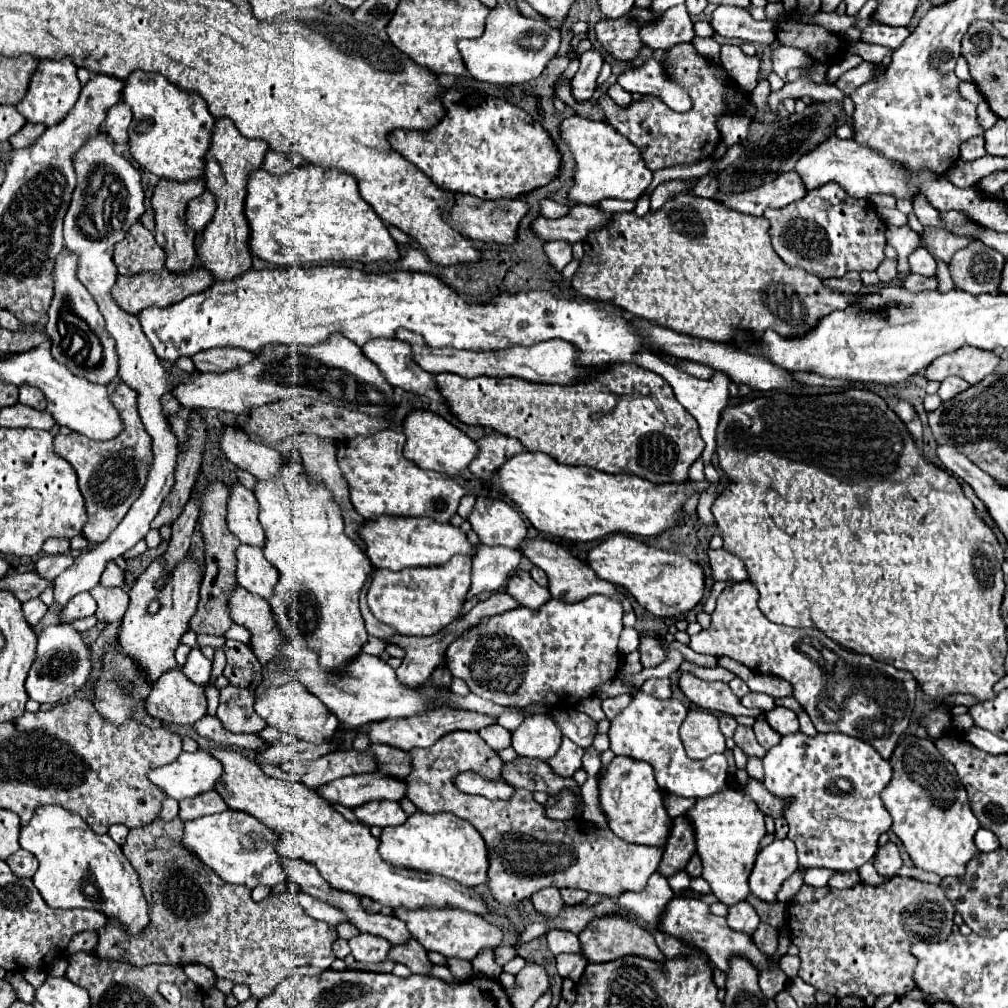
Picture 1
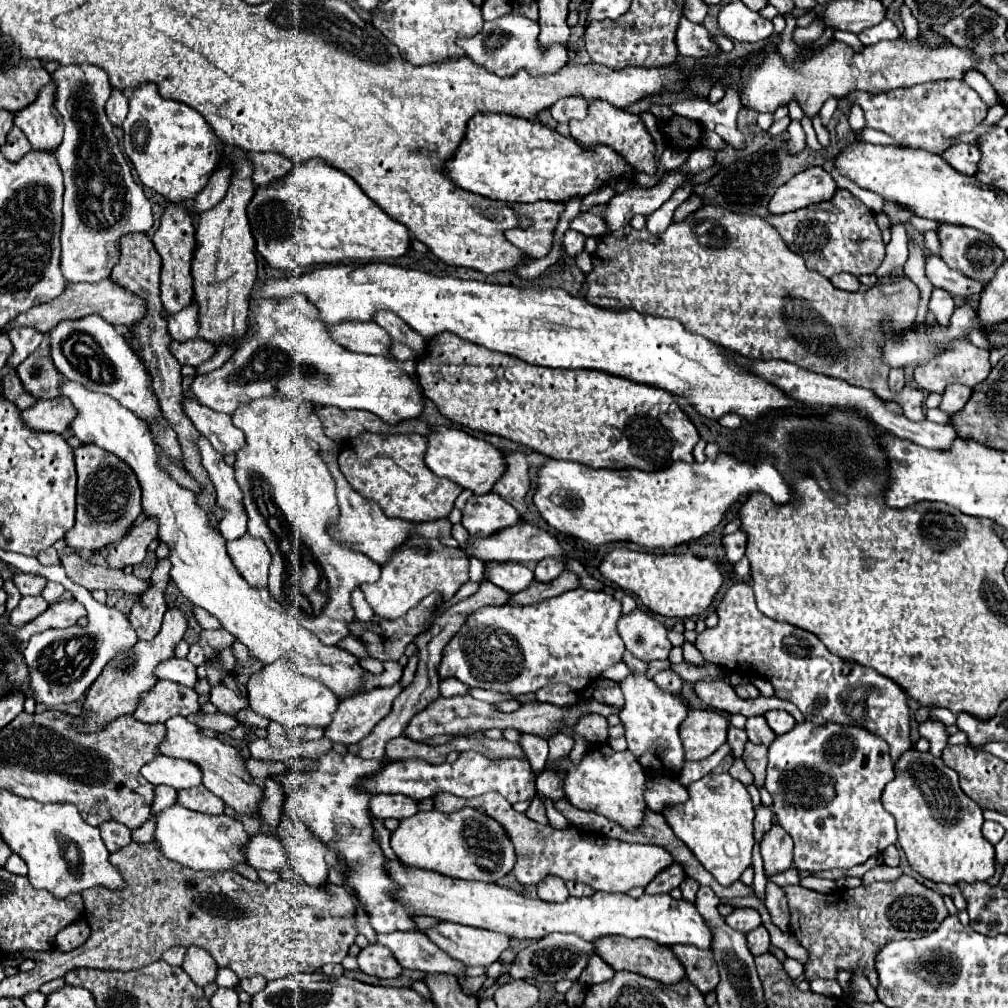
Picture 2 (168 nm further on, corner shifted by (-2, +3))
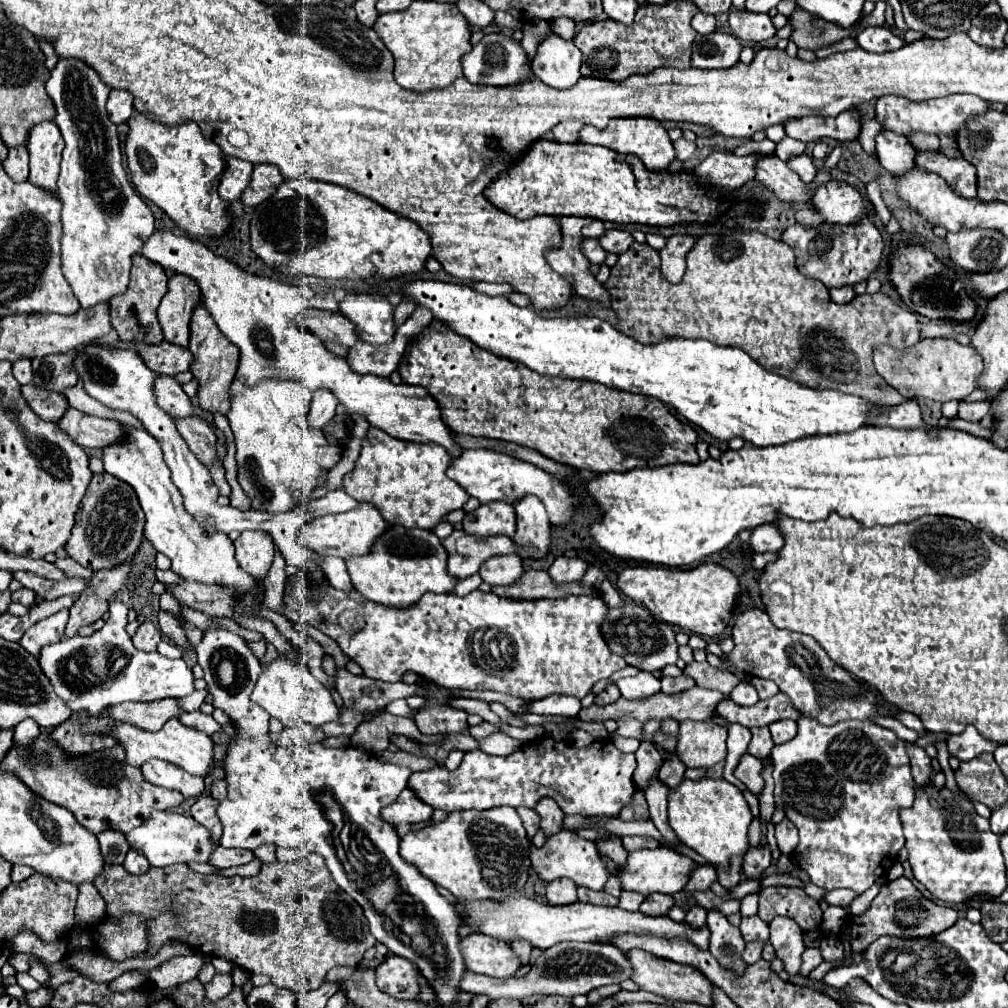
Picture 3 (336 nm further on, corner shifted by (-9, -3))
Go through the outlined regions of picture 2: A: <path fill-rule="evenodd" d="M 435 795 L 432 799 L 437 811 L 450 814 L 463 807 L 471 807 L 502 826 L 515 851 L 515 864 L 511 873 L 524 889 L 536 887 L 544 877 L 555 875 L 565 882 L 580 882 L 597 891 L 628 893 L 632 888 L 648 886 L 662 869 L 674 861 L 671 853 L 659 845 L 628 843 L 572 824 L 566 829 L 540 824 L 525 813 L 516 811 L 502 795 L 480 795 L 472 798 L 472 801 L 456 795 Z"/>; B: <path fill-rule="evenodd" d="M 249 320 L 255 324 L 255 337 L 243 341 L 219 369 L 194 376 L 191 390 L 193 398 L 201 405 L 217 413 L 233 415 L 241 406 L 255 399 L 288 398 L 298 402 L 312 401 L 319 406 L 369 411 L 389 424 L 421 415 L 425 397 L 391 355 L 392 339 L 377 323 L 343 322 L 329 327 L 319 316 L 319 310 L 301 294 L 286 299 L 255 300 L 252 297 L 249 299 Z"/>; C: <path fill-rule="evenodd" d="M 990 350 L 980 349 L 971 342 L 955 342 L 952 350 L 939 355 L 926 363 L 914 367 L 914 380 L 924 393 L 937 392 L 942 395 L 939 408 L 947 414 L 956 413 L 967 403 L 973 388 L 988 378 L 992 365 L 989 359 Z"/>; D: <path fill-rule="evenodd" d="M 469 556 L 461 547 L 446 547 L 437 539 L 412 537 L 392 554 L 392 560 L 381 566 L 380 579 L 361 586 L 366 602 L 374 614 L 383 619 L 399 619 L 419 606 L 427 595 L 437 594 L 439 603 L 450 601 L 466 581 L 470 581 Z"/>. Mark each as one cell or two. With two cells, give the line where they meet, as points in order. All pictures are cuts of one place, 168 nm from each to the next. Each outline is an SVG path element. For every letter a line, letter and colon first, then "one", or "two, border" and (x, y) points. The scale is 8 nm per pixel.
A: one
B: two, border (328, 326), (327, 329), (331, 336), (349, 350), (378, 355), (393, 364), (397, 363)
C: two, border (972, 388), (960, 382), (953, 382), (941, 393)
D: one

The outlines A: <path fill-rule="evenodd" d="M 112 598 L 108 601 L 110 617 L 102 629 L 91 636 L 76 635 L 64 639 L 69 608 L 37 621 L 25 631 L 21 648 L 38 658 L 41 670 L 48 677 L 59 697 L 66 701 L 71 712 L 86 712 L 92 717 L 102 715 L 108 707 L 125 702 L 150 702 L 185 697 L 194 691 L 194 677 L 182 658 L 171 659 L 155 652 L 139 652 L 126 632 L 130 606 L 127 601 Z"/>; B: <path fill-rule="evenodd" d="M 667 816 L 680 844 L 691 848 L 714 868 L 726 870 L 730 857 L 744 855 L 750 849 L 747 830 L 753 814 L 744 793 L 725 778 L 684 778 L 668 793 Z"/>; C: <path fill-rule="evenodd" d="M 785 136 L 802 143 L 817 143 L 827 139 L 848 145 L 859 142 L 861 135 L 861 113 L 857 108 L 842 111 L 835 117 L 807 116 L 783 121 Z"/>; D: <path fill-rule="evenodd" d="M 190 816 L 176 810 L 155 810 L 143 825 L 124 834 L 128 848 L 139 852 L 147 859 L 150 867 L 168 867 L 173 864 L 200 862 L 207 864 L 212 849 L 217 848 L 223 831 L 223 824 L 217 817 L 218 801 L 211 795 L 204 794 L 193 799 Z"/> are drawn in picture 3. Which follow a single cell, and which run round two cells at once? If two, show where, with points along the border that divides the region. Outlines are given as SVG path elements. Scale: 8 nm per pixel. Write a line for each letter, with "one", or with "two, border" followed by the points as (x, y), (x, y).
A: two, border (63, 639), (43, 646), (40, 649), (39, 657)
B: one
C: one
D: two, border (190, 816), (207, 831), (210, 840), (216, 845)

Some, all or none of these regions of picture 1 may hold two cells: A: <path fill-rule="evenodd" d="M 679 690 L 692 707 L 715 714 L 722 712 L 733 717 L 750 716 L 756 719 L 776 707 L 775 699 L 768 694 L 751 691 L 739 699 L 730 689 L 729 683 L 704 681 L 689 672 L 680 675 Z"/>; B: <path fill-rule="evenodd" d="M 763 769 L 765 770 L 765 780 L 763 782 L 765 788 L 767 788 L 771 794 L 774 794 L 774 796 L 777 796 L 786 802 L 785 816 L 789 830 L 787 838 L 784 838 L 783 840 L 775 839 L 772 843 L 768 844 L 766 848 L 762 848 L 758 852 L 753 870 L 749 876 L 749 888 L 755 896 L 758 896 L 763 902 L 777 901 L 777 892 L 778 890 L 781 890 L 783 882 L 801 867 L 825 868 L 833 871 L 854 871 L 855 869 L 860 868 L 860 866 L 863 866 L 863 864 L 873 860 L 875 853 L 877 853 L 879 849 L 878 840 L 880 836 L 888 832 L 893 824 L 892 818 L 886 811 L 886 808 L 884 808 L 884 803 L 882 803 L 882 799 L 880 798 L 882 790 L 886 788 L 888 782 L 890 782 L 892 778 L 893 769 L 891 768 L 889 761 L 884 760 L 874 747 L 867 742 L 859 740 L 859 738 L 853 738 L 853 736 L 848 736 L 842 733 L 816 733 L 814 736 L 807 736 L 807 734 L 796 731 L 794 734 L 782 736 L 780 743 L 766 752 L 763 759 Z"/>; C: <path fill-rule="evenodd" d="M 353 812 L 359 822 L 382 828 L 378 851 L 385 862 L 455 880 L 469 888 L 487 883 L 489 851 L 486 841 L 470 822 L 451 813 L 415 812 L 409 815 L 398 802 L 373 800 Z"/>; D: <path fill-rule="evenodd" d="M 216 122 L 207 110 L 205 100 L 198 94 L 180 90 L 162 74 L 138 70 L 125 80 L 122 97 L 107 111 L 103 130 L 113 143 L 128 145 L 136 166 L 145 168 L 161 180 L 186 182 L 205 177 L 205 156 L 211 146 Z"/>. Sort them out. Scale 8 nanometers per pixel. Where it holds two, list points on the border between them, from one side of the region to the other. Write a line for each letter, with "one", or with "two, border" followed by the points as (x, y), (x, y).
A: two, border (741, 699), (740, 701), (746, 707), (755, 707), (765, 711)
B: two, border (787, 836), (795, 846), (797, 864), (800, 867)
C: two, border (409, 817), (401, 823), (382, 828)
D: two, border (121, 99), (131, 112), (127, 143)

